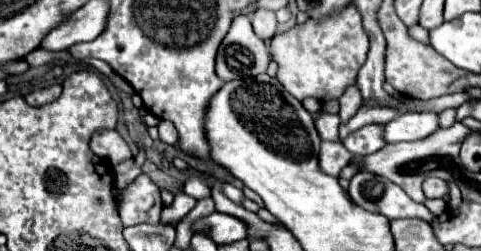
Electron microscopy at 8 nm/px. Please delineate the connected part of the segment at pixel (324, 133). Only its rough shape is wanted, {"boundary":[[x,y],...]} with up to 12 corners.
{"boundary":[[315,113],[315,127],[321,139],[337,141],[339,115]]}

